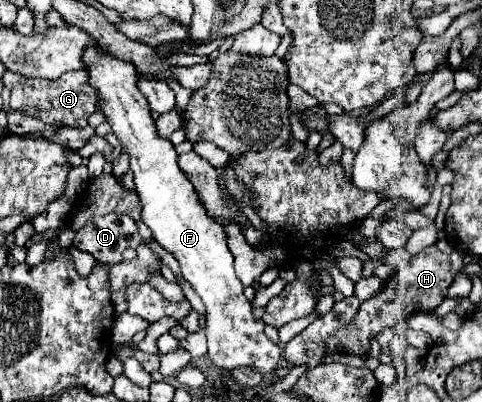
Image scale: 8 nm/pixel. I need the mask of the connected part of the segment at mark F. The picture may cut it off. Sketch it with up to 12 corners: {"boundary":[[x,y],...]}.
{"boundary":[[82,53],[126,147],[142,221],[206,305],[216,367],[260,369],[264,335],[226,233],[160,137],[132,63]]}

